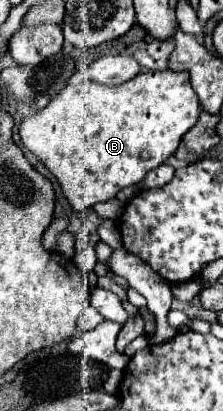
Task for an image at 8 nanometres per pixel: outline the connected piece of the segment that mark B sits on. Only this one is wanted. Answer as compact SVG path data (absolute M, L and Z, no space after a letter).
M167 68L141 72L119 86L101 86L97 82L67 84L43 110L21 122L19 134L23 146L33 152L57 178L71 208L81 212L89 206L111 200L127 186L139 184L151 168L163 164L177 150L179 140L195 126L199 114L201 104L189 82L189 72L173 72Z

